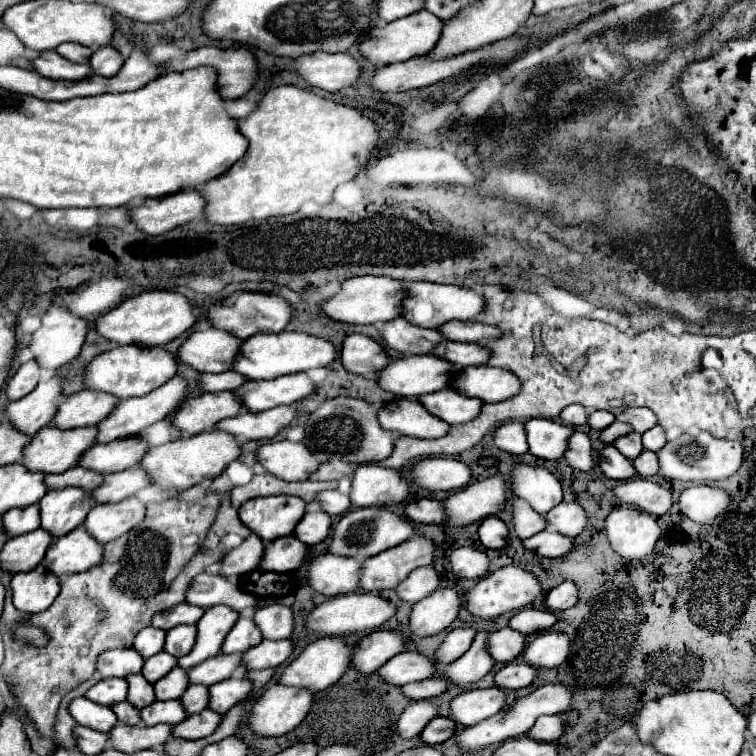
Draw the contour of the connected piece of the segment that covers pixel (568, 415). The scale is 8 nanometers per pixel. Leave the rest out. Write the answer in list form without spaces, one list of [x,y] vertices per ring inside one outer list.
[[[572,404],[572,406],[568,406],[568,408],[562,410],[560,418],[568,426],[580,426],[580,424],[586,424],[588,422],[588,414],[590,414],[588,408],[584,408],[580,404]]]

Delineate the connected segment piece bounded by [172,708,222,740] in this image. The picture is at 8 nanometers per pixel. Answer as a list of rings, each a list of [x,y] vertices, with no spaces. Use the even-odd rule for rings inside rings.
[[[204,710],[200,714],[192,714],[188,716],[184,722],[176,724],[172,734],[174,736],[180,736],[184,740],[198,740],[198,738],[204,738],[208,734],[212,734],[212,730],[216,730],[216,726],[220,724],[220,714],[212,714],[212,710]],[[208,716],[214,716],[214,718],[208,718]]]

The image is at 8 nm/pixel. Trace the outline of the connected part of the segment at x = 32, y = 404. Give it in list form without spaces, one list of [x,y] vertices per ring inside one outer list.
[[[56,374],[46,382],[40,382],[28,396],[14,400],[6,408],[8,420],[28,436],[34,436],[40,428],[48,426],[62,400],[64,376]]]

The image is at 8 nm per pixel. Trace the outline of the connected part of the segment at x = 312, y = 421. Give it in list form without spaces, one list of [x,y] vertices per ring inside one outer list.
[[[332,398],[326,400],[318,410],[314,410],[306,422],[308,436],[304,438],[304,444],[318,456],[328,454],[332,458],[348,460],[354,464],[364,462],[380,462],[388,458],[394,450],[396,438],[400,434],[384,430],[376,418],[376,408],[364,400],[358,398]]]

